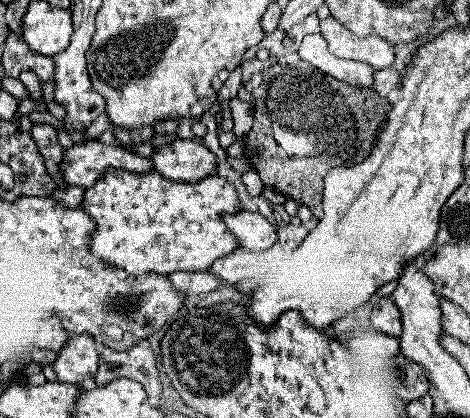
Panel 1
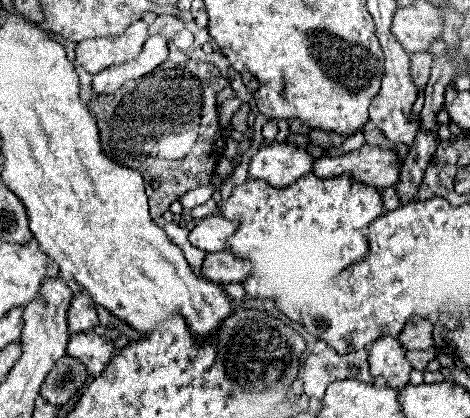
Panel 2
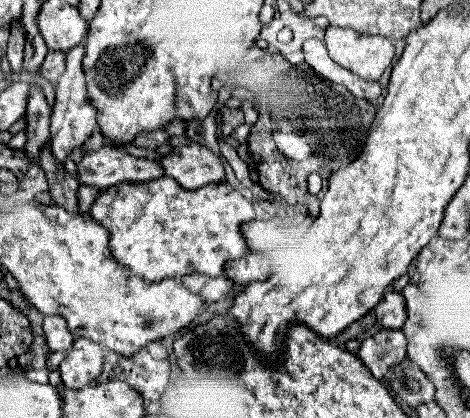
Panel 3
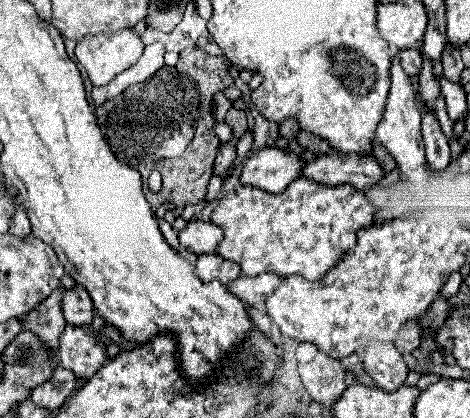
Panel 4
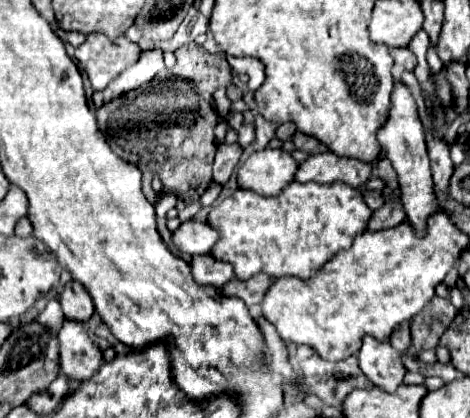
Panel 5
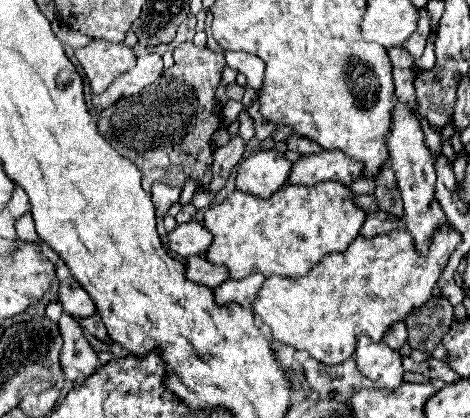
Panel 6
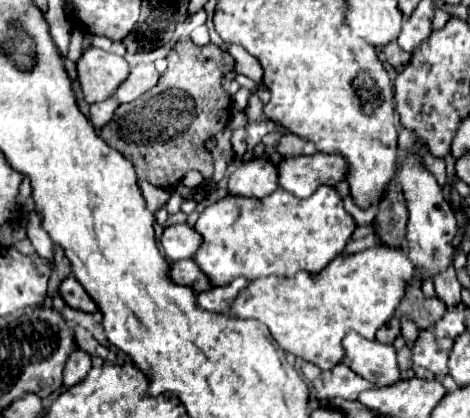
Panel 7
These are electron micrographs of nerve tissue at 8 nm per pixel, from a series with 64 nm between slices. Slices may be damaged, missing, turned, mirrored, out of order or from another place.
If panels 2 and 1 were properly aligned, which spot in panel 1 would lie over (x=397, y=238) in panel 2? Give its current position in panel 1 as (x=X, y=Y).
(x=72, y=238)

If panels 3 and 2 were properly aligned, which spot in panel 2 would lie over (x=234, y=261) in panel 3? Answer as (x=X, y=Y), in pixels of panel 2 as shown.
(x=235, y=261)

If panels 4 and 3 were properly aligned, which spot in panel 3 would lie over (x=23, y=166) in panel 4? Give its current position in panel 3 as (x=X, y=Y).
(x=446, y=166)

